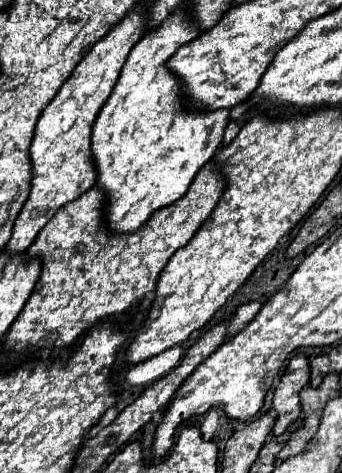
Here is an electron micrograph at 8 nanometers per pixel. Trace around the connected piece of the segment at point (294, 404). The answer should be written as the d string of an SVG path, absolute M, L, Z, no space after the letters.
M296 354L280 378L280 384L274 390L272 408L276 410L276 424L272 428L272 436L280 436L294 420L300 418L300 390L310 382L310 366L304 354Z

